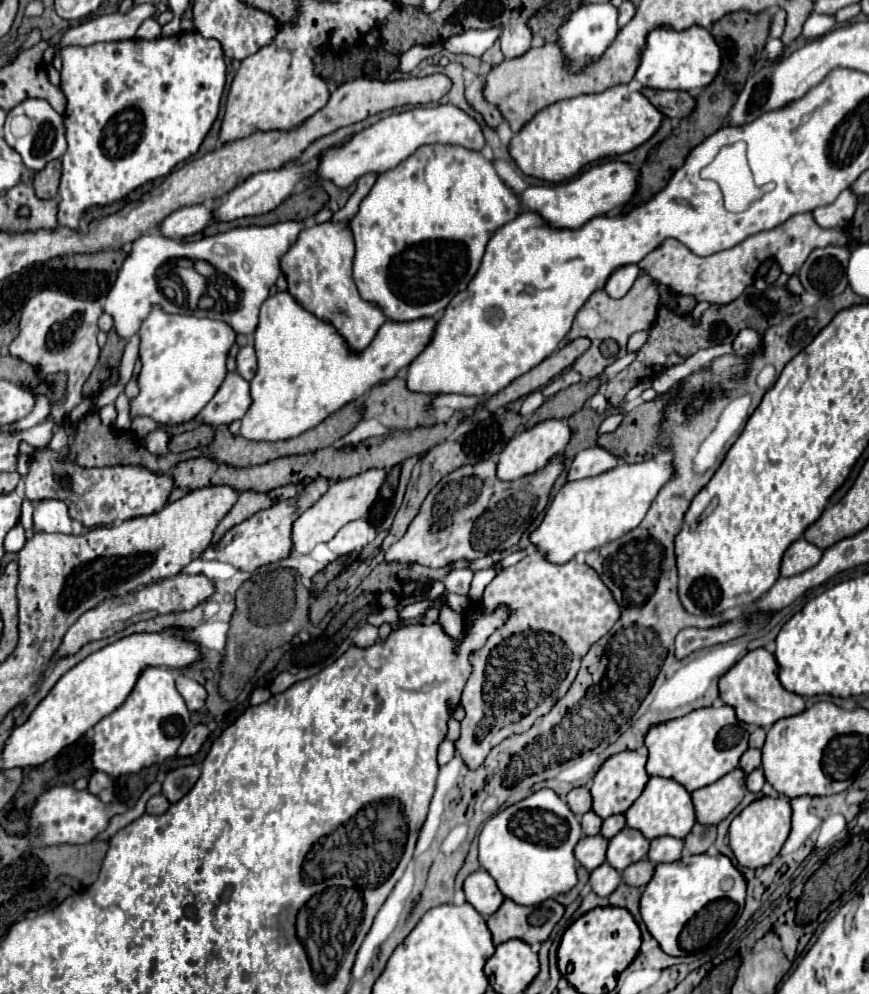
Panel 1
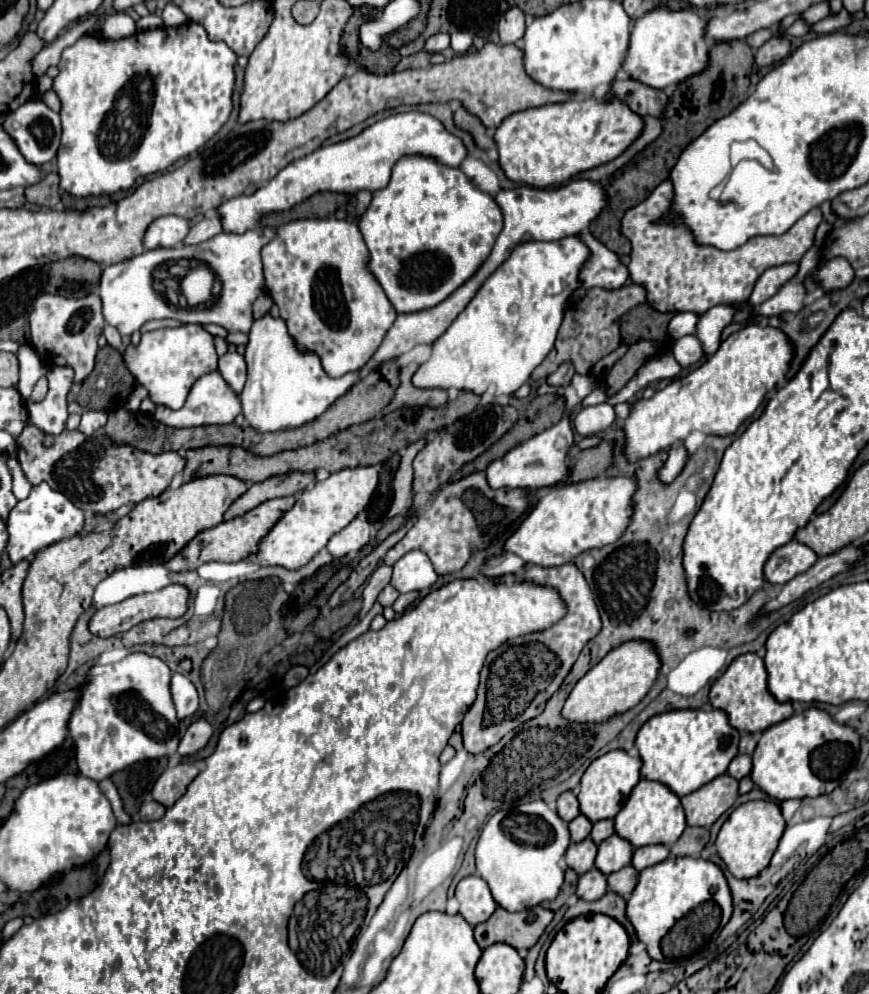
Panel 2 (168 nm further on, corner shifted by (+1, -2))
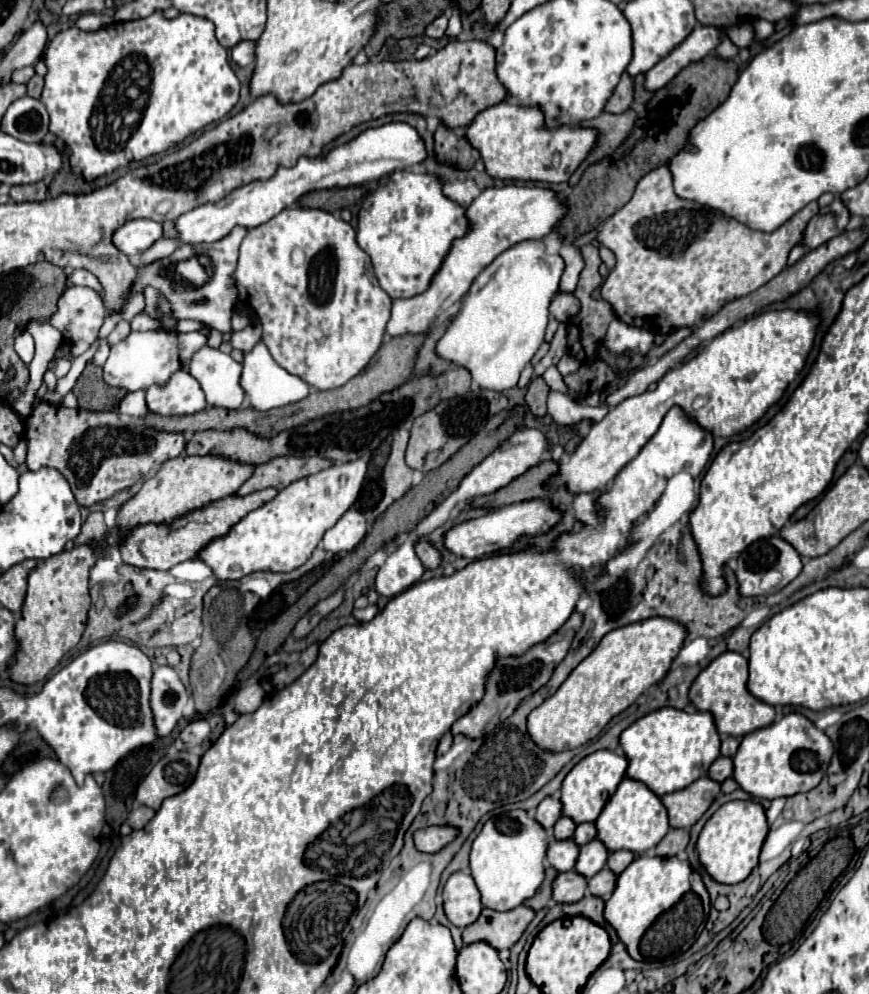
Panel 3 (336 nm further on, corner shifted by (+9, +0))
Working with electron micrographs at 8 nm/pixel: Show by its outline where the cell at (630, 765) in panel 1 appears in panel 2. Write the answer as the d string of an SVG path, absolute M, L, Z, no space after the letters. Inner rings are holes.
M608 751L606 755L594 759L580 781L578 801L582 815L586 815L592 823L600 819L614 819L640 781L640 765L640 757L632 757L626 751Z

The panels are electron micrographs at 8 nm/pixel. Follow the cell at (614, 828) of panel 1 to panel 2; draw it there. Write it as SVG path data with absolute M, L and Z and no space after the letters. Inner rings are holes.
M604 819L604 821L598 821L598 823L594 823L594 827L592 827L592 839L596 841L596 843L600 843L600 841L604 841L606 837L610 837L610 835L614 835L614 821L612 819Z

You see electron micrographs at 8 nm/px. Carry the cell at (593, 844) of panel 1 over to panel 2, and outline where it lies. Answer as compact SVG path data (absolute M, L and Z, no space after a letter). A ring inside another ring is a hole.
M588 837L580 843L572 843L570 849L566 851L566 863L572 867L578 875L594 869L594 861L598 855L598 845Z

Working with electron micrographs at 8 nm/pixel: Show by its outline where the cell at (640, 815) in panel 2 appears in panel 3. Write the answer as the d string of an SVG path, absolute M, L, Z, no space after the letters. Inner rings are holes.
M628 777L622 779L616 793L608 799L602 813L594 821L594 825L598 829L596 837L604 843L604 847L608 851L626 849L626 851L632 851L634 855L640 855L640 853L656 847L660 843L662 835L666 835L666 831L670 829L666 807L662 805L660 797L654 795L644 783L628 779Z

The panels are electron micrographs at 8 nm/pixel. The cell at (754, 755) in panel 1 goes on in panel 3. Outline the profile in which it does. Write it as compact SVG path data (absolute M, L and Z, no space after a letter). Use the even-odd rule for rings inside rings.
M718 757L718 759L710 765L710 769L708 769L708 777L714 779L714 781L718 781L718 783L722 783L724 779L728 779L728 777L732 775L732 771L734 771L732 759L730 759L730 757Z

